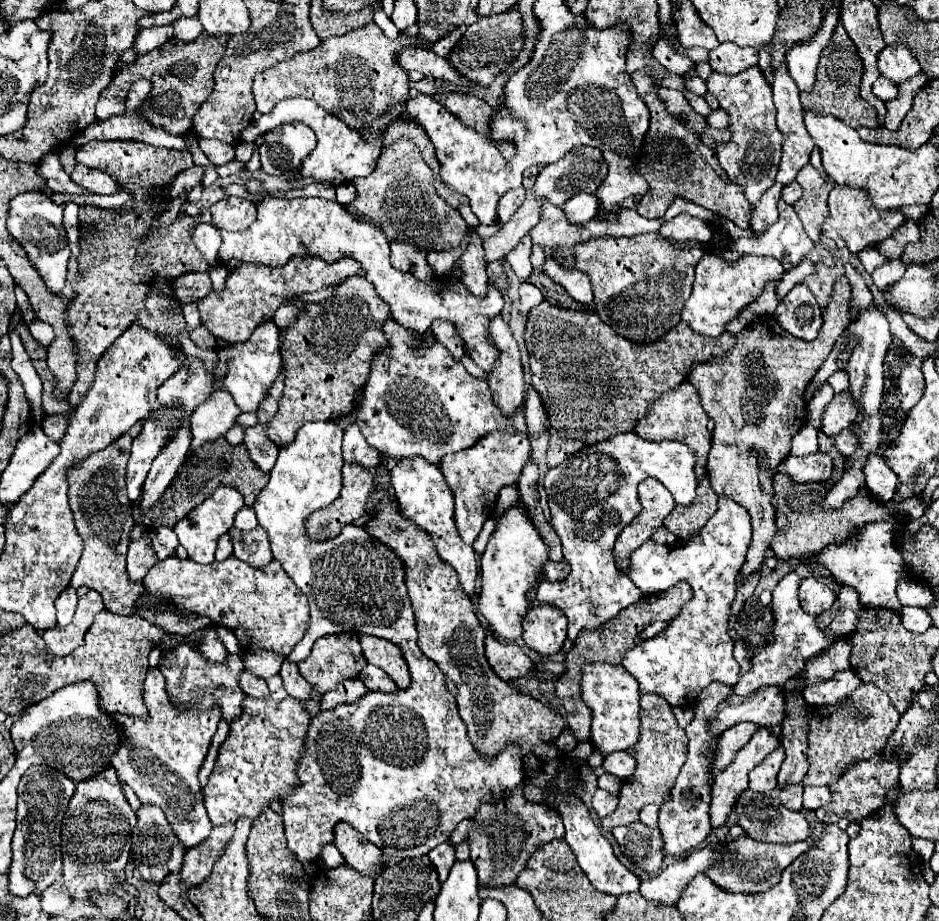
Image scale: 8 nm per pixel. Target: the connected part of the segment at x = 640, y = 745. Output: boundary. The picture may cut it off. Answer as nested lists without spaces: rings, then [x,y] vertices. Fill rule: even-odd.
[[[643,694],[641,696],[641,730],[639,740],[633,746],[633,758],[637,760],[637,770],[631,778],[623,782],[619,792],[619,804],[613,814],[601,820],[605,832],[611,832],[617,826],[627,826],[639,820],[639,810],[645,804],[665,804],[671,798],[671,788],[675,784],[677,774],[681,772],[687,758],[687,734],[679,728],[671,704],[659,694]]]

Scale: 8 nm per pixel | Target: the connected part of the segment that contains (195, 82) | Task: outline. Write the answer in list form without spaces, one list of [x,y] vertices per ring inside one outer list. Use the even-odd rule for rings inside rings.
[[[201,32],[197,40],[191,44],[185,44],[181,40],[169,40],[153,52],[137,56],[135,62],[123,64],[123,68],[119,68],[119,72],[115,74],[111,86],[99,98],[97,118],[107,120],[111,116],[121,116],[127,110],[125,104],[131,84],[139,80],[149,80],[151,92],[147,96],[147,122],[155,128],[161,126],[169,134],[185,136],[191,130],[193,114],[199,110],[199,106],[207,100],[209,92],[213,90],[213,70],[225,54],[227,40],[229,36],[217,38],[207,32]]]

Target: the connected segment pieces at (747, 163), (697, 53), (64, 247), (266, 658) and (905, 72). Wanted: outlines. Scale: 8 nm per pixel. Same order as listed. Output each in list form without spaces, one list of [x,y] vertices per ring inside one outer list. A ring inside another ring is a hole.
[[[751,66],[745,72],[735,76],[727,76],[721,72],[713,72],[707,80],[709,92],[719,100],[719,106],[725,108],[731,116],[731,144],[721,144],[717,148],[717,158],[727,176],[743,188],[749,204],[757,204],[759,198],[775,184],[775,174],[781,158],[781,142],[783,134],[775,124],[775,104],[771,86],[767,84],[759,66]]]
[[[693,48],[693,50],[689,50],[689,52],[681,52],[683,56],[689,56],[691,60],[693,60],[693,68],[687,72],[687,74],[691,74],[691,72],[695,72],[695,66],[697,64],[701,64],[701,62],[709,62],[709,52],[705,50],[705,48]]]
[[[27,192],[15,196],[11,200],[7,228],[19,244],[23,244],[27,256],[35,264],[37,272],[45,278],[45,284],[53,288],[53,292],[61,292],[67,276],[67,260],[69,260],[69,242],[67,232],[63,228],[63,208],[51,200],[45,192]]]
[[[257,652],[257,654],[245,654],[243,656],[243,664],[245,664],[245,670],[257,674],[260,678],[268,679],[279,673],[284,657],[279,657],[279,654],[273,654],[273,652]]]
[[[885,46],[879,52],[879,72],[893,84],[903,84],[921,72],[919,62],[905,46]]]

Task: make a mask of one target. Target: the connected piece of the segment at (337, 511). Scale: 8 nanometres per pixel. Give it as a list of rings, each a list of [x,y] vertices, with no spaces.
[[[343,464],[343,488],[341,488],[341,494],[335,502],[331,502],[329,506],[313,512],[307,520],[305,520],[305,534],[311,538],[311,540],[317,540],[317,542],[323,542],[323,540],[331,540],[335,536],[341,534],[343,526],[347,524],[353,524],[355,520],[359,520],[365,512],[367,512],[367,498],[371,494],[371,488],[373,488],[373,474],[367,472],[365,468],[359,468],[359,464]]]

